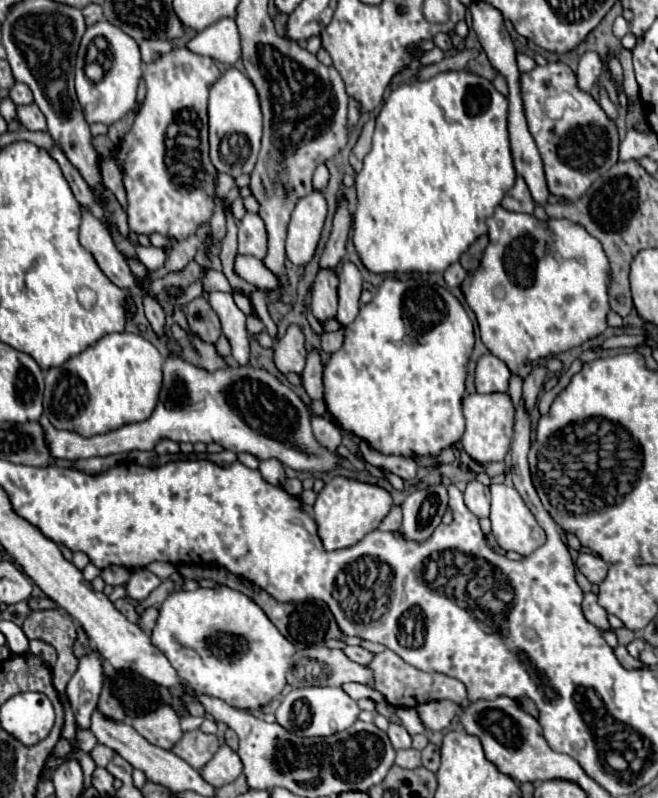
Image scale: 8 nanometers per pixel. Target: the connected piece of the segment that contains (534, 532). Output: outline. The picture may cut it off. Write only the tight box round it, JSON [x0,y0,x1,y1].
[486,483,546,557]

